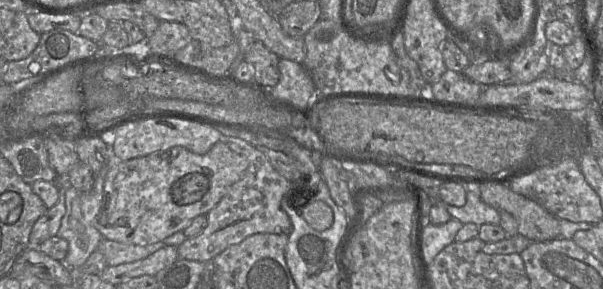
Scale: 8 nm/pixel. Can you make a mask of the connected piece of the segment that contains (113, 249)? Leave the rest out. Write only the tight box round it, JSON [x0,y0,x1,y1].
[97,238,163,266]

